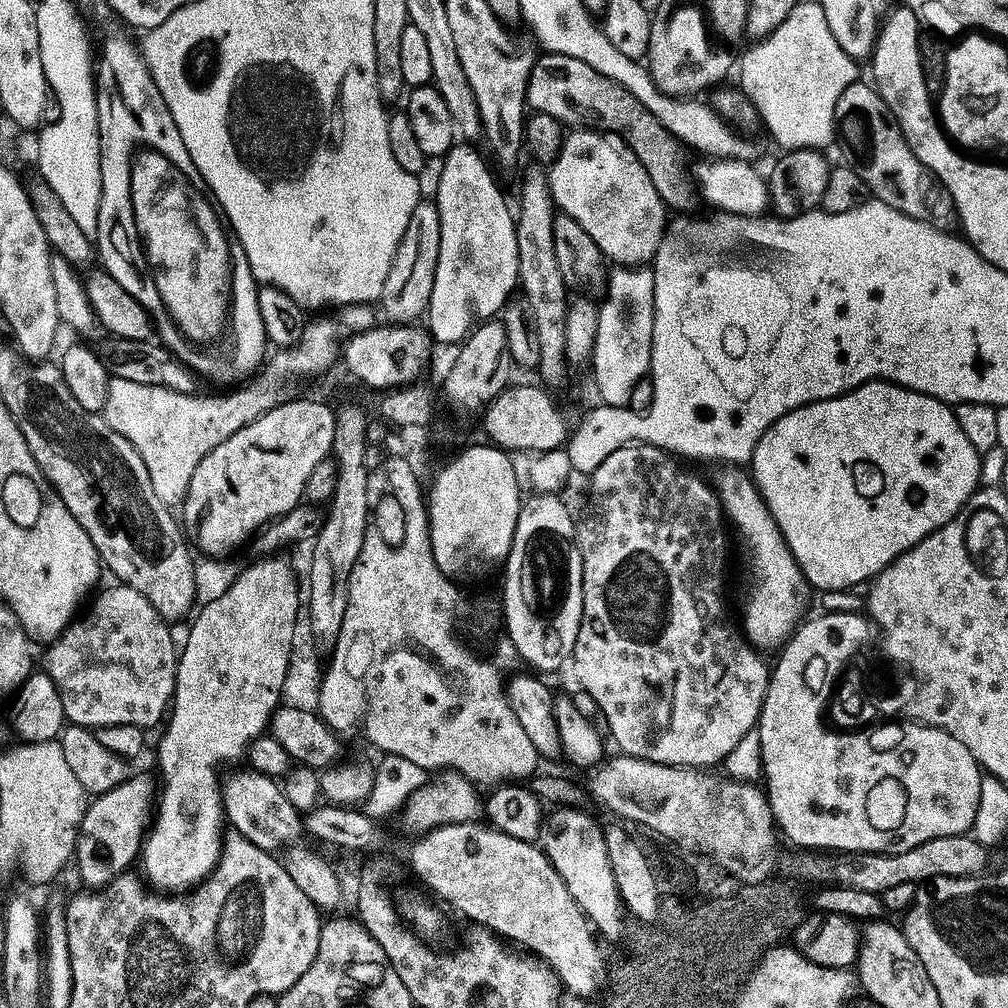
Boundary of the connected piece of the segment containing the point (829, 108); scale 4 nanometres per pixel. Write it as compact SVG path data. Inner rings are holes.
M800 2L786 22L779 26L767 39L759 41L748 53L743 53L738 64L740 84L745 96L748 96L760 114L763 127L788 152L828 150L838 140L836 111L838 98L846 94L851 84L857 83L857 63L847 56L842 46L834 38L826 14L819 2Z

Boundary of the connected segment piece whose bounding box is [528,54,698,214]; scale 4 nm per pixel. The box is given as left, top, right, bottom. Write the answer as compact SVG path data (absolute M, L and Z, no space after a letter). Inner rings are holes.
M541 55L528 80L528 108L533 113L554 118L572 130L595 130L620 137L628 143L630 150L634 150L638 162L642 162L646 174L650 174L650 182L654 182L669 209L677 208L680 211L677 213L688 214L696 200L698 204L693 181L684 177L680 141L668 133L666 126L662 126L662 122L658 122L634 94L586 66L586 62L578 62L578 58Z

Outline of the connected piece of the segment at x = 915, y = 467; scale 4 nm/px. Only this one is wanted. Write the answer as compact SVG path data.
M875 380L872 384L847 392L844 396L794 410L786 414L786 418L774 422L774 426L770 426L766 434L762 434L762 442L758 442L758 450L754 450L750 475L752 481L758 486L770 514L774 514L774 522L778 522L809 585L815 591L817 588L820 592L844 592L847 588L856 588L859 584L867 585L875 581L876 577L887 570L899 556L906 555L910 549L918 547L930 534L934 534L939 528L950 523L968 505L968 499L976 495L981 487L981 457L982 454L974 446L974 442L970 442L966 430L962 430L955 411L949 405L921 392Z

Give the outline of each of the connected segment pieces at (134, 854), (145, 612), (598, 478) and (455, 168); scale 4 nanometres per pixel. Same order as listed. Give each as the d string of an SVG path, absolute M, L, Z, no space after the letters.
M140 774L129 777L122 786L97 797L87 810L76 844L76 867L84 885L90 890L107 888L118 877L125 875L143 851L143 843L152 820L158 796L155 775Z
M115 586L101 591L95 597L96 605L88 617L68 625L63 636L47 649L43 671L58 686L62 704L66 706L68 724L78 728L97 730L104 727L132 726L151 730L155 724L163 725L176 699L176 686L180 675L180 652L172 637L169 621L154 610L154 606L138 590Z
M665 452L663 456L640 456L640 536L621 536L620 456L611 454L610 458L606 459L606 462L603 462L602 466L599 466L598 470L590 476L592 497L589 498L588 504L592 509L585 514L584 521L581 519L578 524L581 556L584 559L585 602L574 665L576 664L576 672L580 675L579 687L590 693L594 701L598 702L601 717L604 720L608 719L608 728L612 731L617 749L624 745L624 740L628 740L628 736L624 736L624 724L620 724L620 708L624 708L624 700L620 700L620 688L624 688L624 676L632 676L632 680L636 680L636 692L640 692L640 688L648 688L648 700L640 700L640 704L648 708L648 720L652 720L652 724L648 724L648 736L632 736L632 740L648 740L648 744L656 744L656 728L704 728L704 736L700 736L700 740L716 740L716 752L720 752L720 761L724 762L730 754L734 754L736 749L732 741L733 737L741 730L748 730L759 725L760 715L764 709L764 699L768 693L770 664L767 664L760 657L763 655L748 643L748 637L738 627L737 621L735 624L734 621L728 620L728 608L724 605L723 596L724 575L728 572L730 528L726 523L724 504L709 481L707 484L698 473L691 472L683 466L688 467L671 452Z
M462 142L448 152L434 197L442 222L442 241L426 321L433 341L439 345L461 345L479 324L501 315L519 289L517 219L483 156L474 148Z

